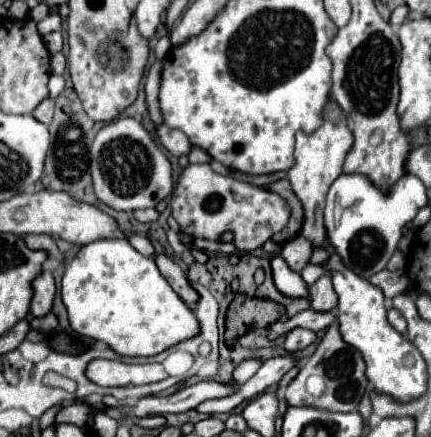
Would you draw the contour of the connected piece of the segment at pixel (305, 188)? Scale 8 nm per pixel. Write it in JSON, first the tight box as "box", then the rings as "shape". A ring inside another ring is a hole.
{"box":[287,98,353,250],"shape":[[[333,98],[327,100],[327,104],[323,108],[323,124],[313,134],[297,132],[295,164],[287,172],[287,178],[293,186],[293,192],[301,198],[301,202],[305,206],[305,222],[301,226],[301,234],[307,240],[311,240],[313,246],[327,246],[331,250],[331,246],[325,238],[321,210],[325,208],[325,194],[327,194],[329,186],[343,172],[341,168],[345,162],[345,154],[349,152],[349,146],[353,146],[353,134],[347,128],[347,114],[337,106],[337,102]]]}

